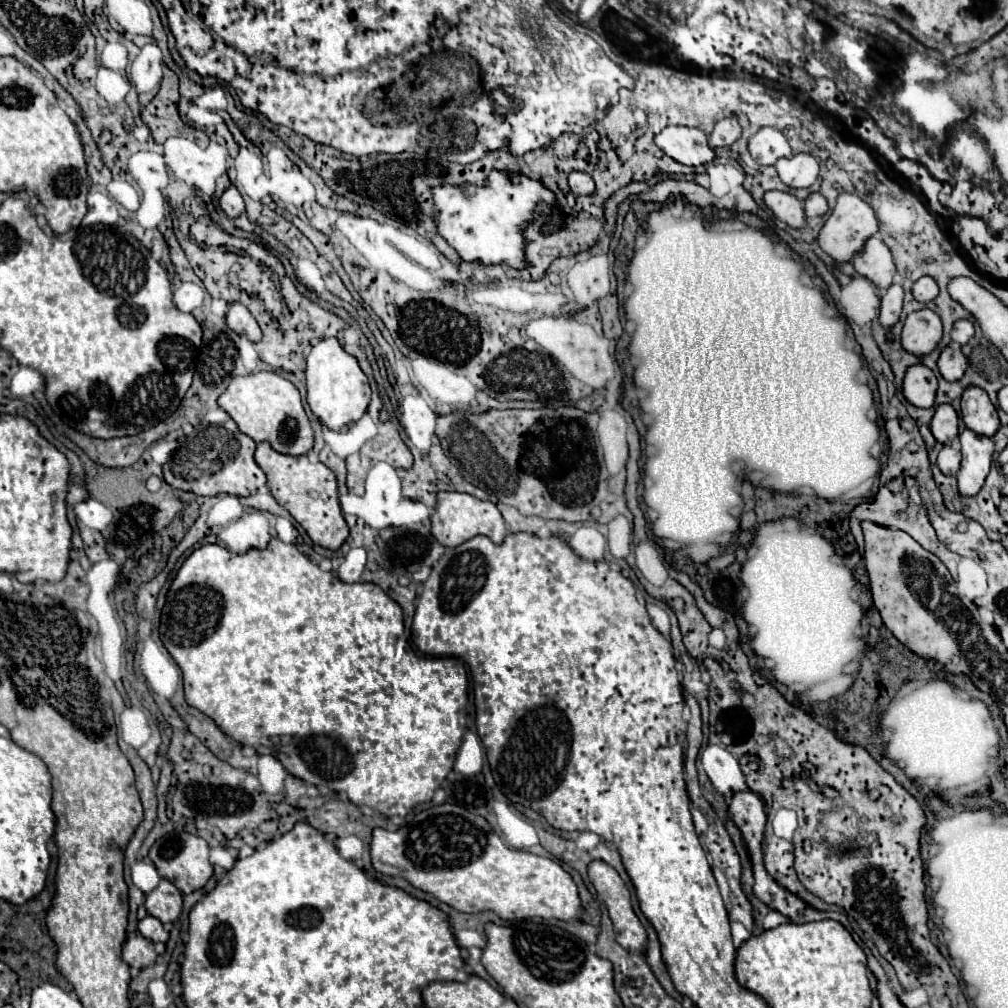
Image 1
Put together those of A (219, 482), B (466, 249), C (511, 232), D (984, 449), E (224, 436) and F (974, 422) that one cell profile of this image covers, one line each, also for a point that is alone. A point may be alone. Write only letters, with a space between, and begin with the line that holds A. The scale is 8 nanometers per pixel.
A E
B C
D
F

